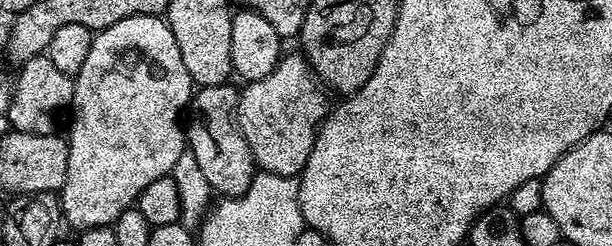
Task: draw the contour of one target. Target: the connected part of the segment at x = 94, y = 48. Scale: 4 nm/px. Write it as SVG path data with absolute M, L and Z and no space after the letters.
M131 16L122 18L122 22L114 22L114 26L103 28L92 37L90 55L86 57L86 62L82 62L82 70L77 72L72 86L72 103L70 105L70 116L72 112L72 129L66 132L68 149L70 150L70 162L66 166L66 182L60 189L60 211L63 219L75 230L93 228L103 224L112 225L126 209L135 205L136 199L154 182L154 178L162 178L169 175L175 162L186 151L186 132L182 127L182 117L189 107L194 95L194 85L186 66L182 62L182 50L178 50L178 42L170 30L167 19L160 16Z

